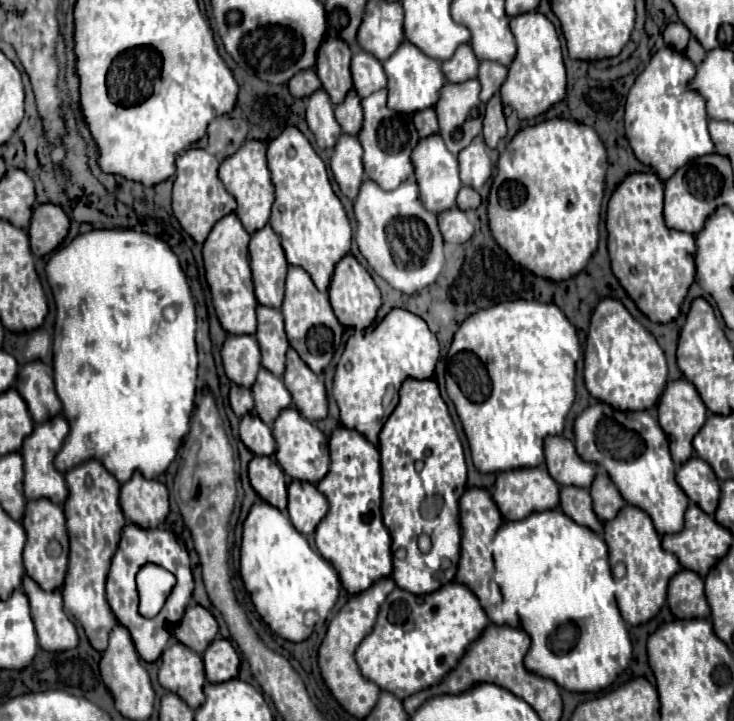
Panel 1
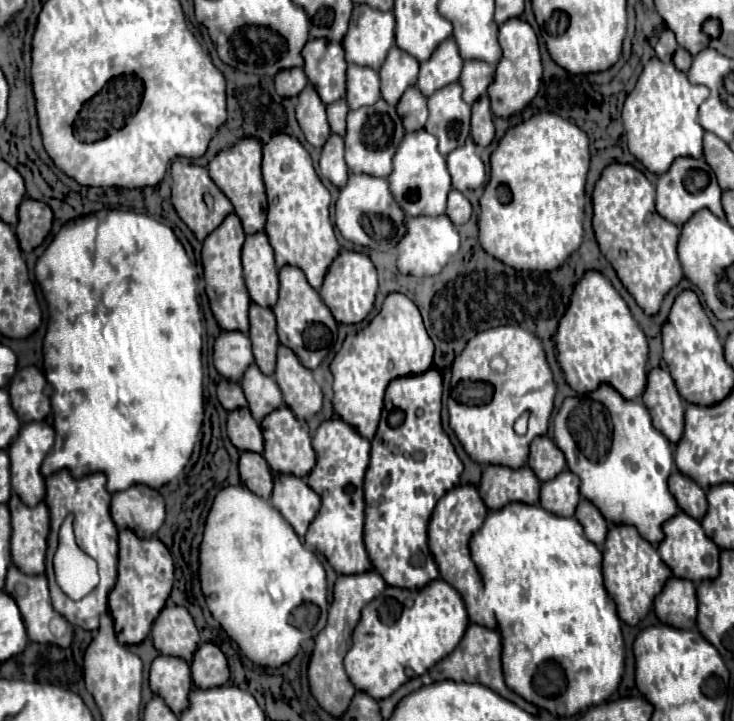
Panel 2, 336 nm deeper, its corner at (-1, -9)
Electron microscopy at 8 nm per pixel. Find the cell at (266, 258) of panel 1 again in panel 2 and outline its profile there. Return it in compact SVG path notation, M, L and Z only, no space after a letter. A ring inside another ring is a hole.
M263 231L247 235L243 243L243 277L249 289L251 301L261 307L273 307L277 303L279 279L273 259L273 247Z

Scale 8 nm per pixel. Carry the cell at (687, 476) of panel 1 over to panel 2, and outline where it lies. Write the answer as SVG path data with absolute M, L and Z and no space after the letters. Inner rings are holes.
M673 471L669 477L669 489L675 495L679 507L687 515L691 515L697 521L701 521L705 517L707 497L705 497L705 491L697 483L693 483L693 479L681 475L679 471Z

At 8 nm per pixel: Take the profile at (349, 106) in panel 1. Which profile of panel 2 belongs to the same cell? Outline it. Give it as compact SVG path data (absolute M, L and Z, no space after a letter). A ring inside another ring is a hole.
M339 99L337 103L329 103L327 105L327 119L329 119L329 127L333 133L337 135L345 135L345 117L349 113L349 107L345 103L345 99Z

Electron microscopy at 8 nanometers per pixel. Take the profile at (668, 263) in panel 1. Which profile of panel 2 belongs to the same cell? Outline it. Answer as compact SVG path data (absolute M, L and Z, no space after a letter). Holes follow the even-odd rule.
M613 163L601 173L593 189L593 231L625 289L647 315L655 315L667 291L683 279L677 259L679 227L657 215L655 187L633 165Z

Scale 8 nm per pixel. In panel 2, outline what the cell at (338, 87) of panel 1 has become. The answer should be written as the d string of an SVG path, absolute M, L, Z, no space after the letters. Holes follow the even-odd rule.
M309 39L309 43L303 47L303 59L305 59L305 75L307 75L309 83L321 95L321 101L325 105L345 97L347 63L345 63L345 57L343 57L343 47L339 43L331 43L329 39Z

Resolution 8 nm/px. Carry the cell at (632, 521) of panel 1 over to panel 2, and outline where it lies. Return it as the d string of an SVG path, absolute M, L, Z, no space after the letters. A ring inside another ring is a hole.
M613 525L603 543L603 575L609 597L617 603L619 619L627 625L637 625L651 609L655 595L663 589L665 581L675 577L673 571L661 561L657 547L645 541L631 525Z

